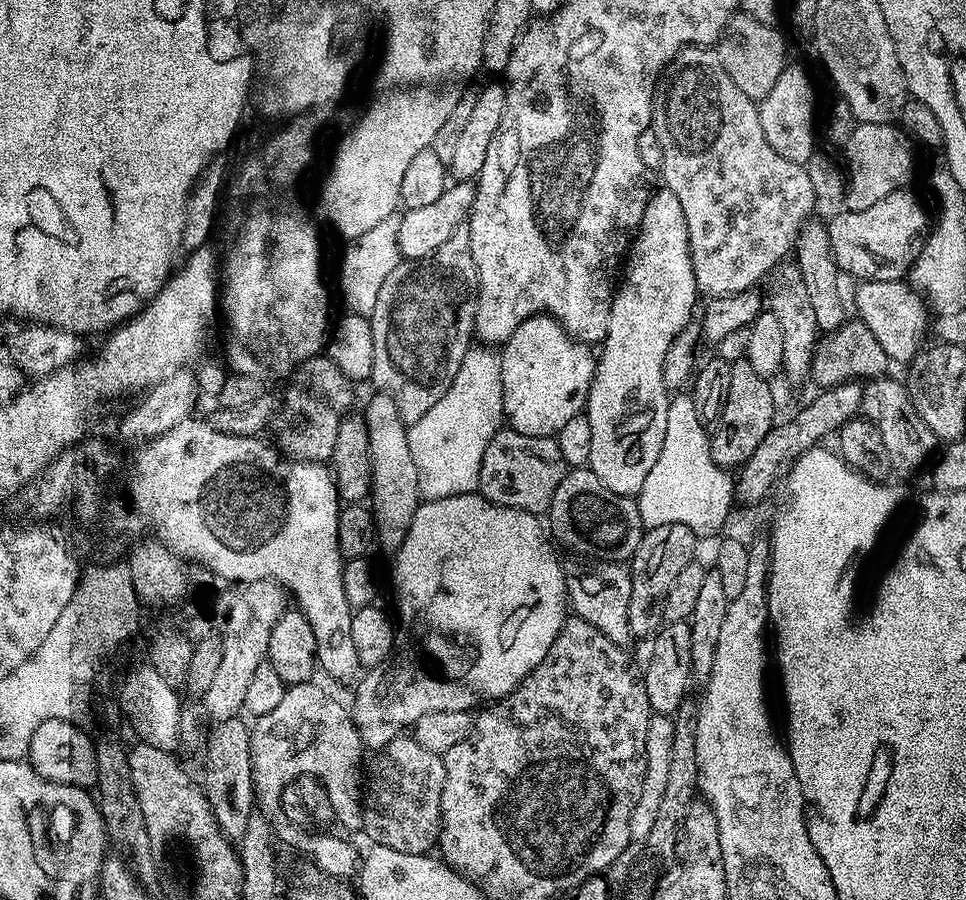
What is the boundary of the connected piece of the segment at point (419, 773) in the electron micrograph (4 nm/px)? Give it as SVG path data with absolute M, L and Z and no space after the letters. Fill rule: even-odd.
M401 734L395 740L379 749L366 768L366 791L364 793L363 835L369 836L372 844L390 846L390 850L402 850L402 854L431 853L440 843L440 823L442 822L442 790L446 786L446 766L441 753L426 750L414 738L407 740Z

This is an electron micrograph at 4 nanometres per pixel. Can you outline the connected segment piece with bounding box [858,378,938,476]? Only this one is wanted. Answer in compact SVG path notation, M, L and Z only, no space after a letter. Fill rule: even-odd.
M877 378L864 384L864 393L858 412L882 436L891 471L897 472L900 476L912 476L923 464L924 456L933 455L938 441L935 434L917 420L916 411L912 408L912 403L908 401L908 393L904 391L903 383L899 379L888 379Z

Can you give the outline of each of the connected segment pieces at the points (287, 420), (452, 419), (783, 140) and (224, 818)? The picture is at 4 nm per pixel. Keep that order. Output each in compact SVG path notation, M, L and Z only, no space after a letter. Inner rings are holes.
M327 354L312 357L306 366L295 373L294 379L296 381L288 388L288 404L286 400L286 408L292 412L285 411L284 421L283 416L279 421L279 447L298 460L331 461L339 432L351 413L348 411L352 408L353 381L342 374L342 370L338 370L332 357Z
M473 346L462 358L462 366L454 378L454 383L450 385L450 390L446 390L445 396L425 416L418 418L418 422L409 427L410 455L413 456L414 467L418 470L421 497L424 500L437 500L476 492L482 474L482 454L486 454L490 438L494 438L494 434L500 431L505 420L500 352L492 346Z
M789 63L778 74L770 94L759 101L760 125L764 141L773 152L782 158L803 165L814 154L812 148L812 123L816 120L816 92L808 72L798 65Z
M241 717L221 721L209 735L204 755L202 791L210 802L219 830L229 840L239 840L246 832L250 814L256 810L248 726Z

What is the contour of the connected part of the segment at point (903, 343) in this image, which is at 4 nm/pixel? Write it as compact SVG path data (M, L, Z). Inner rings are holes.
M866 280L855 285L856 293L853 294L852 300L856 303L856 312L859 323L864 324L866 330L870 330L870 334L874 336L882 346L882 350L888 355L889 361L907 362L921 351L920 335L926 332L926 324L924 328L924 312L926 306L924 302L912 291L907 283L899 280Z

